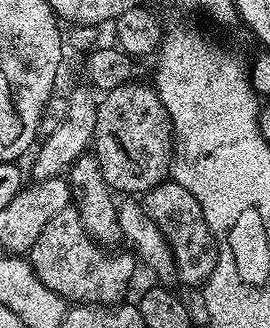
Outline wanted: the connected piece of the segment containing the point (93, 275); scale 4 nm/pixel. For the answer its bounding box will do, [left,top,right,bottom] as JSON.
[26,205,138,307]

